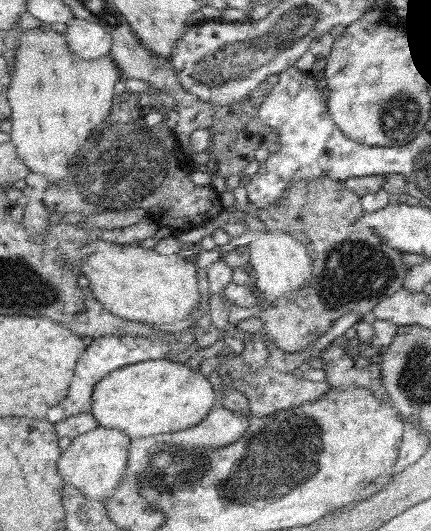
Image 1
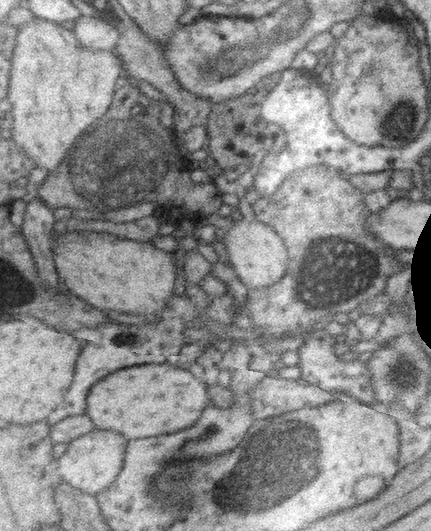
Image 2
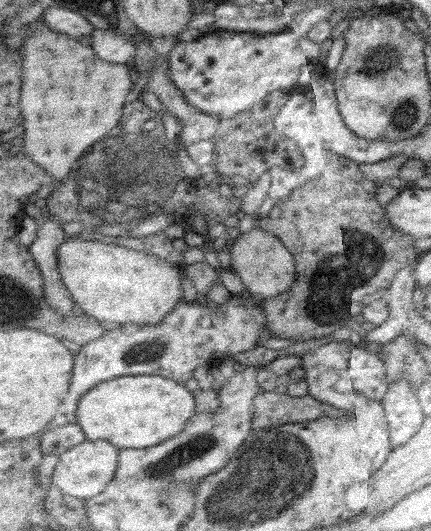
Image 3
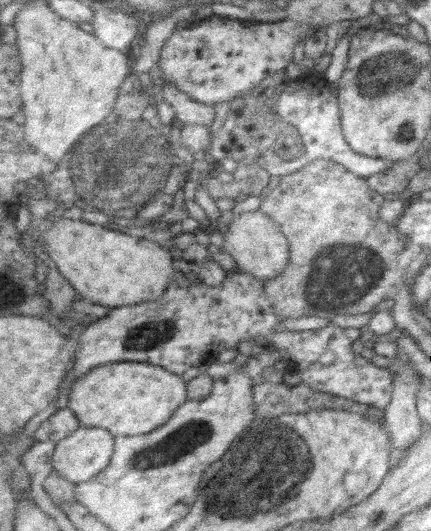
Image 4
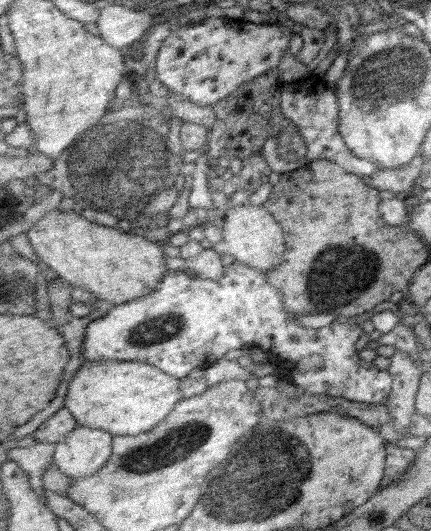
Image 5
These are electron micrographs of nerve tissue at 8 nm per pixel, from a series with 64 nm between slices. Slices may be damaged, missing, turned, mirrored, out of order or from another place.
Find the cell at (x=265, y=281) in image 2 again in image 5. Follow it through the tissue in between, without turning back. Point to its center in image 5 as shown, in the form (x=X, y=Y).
(x=252, y=234)

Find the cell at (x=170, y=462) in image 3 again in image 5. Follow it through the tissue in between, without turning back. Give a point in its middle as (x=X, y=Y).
(x=154, y=480)

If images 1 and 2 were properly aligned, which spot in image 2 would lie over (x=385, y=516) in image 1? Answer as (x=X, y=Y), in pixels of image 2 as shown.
(x=384, y=519)

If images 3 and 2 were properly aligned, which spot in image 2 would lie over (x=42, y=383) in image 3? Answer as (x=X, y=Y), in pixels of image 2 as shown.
(x=49, y=373)

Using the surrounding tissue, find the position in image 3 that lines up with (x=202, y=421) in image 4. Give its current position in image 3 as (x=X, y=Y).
(x=204, y=434)

